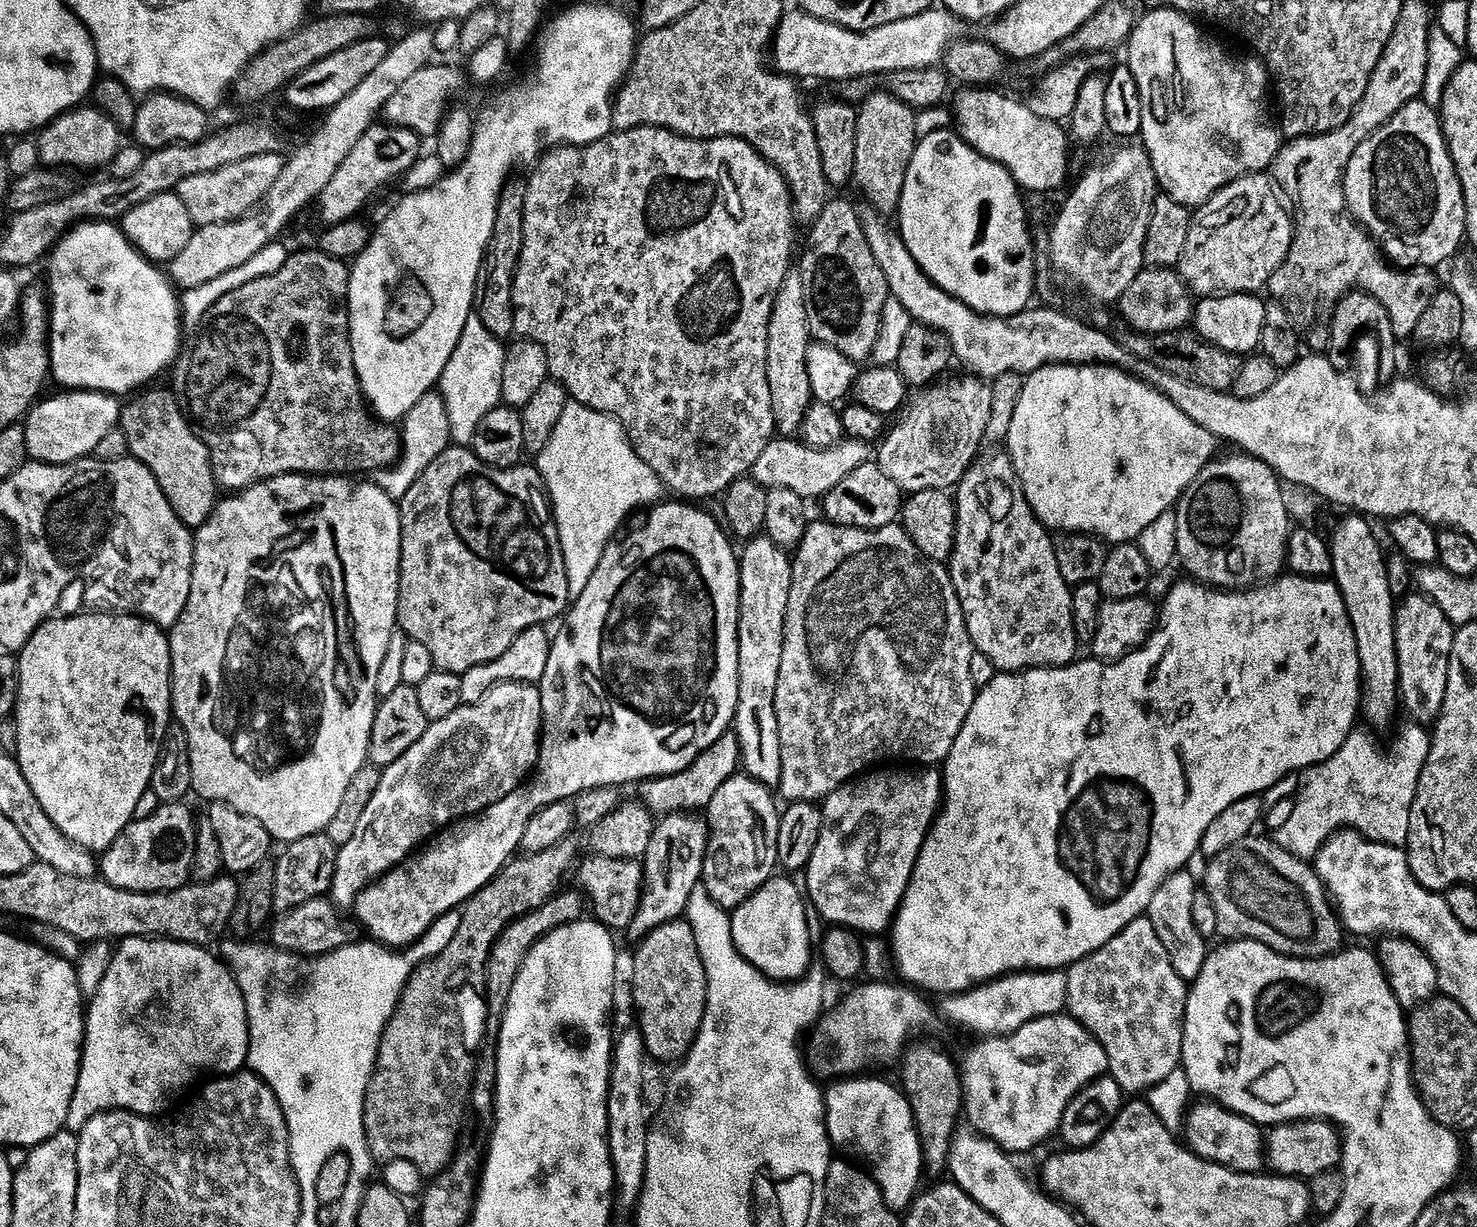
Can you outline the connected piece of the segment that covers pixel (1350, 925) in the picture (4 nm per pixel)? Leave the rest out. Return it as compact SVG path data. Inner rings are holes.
M1340 840L1331 844L1325 849L1325 852L1319 857L1318 863L1320 862L1320 876L1324 879L1323 887L1326 889L1327 895L1330 897L1332 904L1335 907L1336 912L1339 915L1340 923L1344 926L1349 933L1352 932L1356 936L1384 936L1389 932L1392 936L1405 936L1406 939L1412 940L1412 944L1417 949L1424 949L1424 912L1445 912L1449 905L1445 903L1439 895L1427 892L1425 888L1416 879L1414 874L1408 866L1407 859L1399 851L1393 850L1391 847L1376 844L1362 844L1356 840Z

